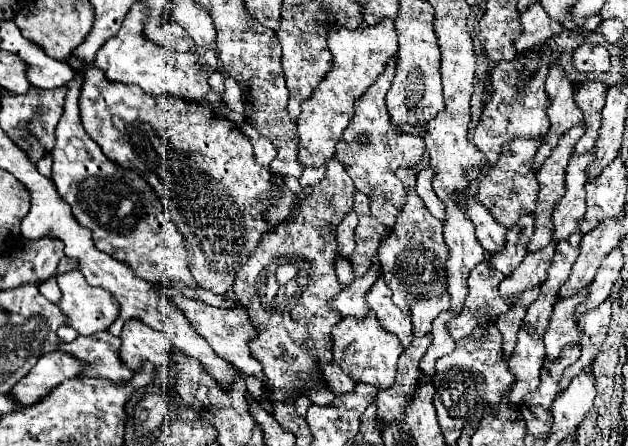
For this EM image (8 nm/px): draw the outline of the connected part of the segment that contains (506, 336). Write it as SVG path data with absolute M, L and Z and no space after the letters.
M531 288L527 292L523 292L523 296L513 304L511 310L507 310L503 316L497 318L497 328L501 330L503 334L503 354L505 354L505 360L511 356L515 344L517 344L517 332L523 324L523 316L527 312L527 304L535 302L535 296L539 296L539 288Z

